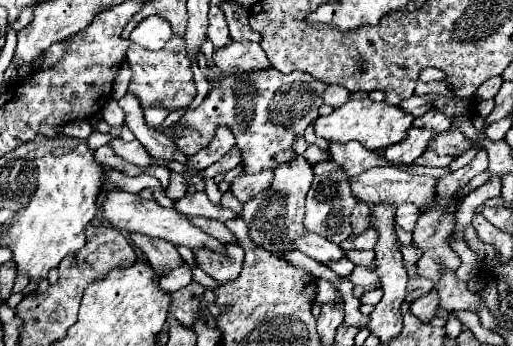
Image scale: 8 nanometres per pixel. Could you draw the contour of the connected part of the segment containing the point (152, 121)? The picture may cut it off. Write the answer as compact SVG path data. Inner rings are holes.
M147 107L143 117L149 127L159 127L167 115L169 115L169 109L165 109L165 107Z

